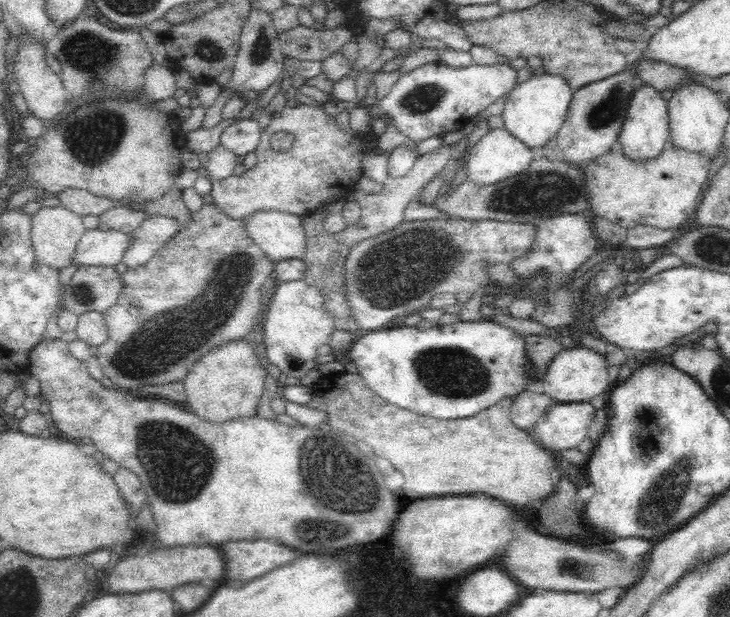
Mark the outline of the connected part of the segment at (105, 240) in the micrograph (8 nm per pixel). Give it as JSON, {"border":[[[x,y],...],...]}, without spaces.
{"border":[[[86,230],[80,238],[80,244],[76,248],[76,256],[72,264],[82,266],[104,266],[114,268],[118,262],[124,260],[124,252],[130,244],[128,234],[116,232],[116,230]]]}

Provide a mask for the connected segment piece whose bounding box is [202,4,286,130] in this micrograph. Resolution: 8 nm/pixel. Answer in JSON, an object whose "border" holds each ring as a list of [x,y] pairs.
{"border":[[[252,4],[252,10],[250,10],[250,14],[248,14],[248,18],[244,22],[244,28],[242,28],[240,52],[238,52],[238,58],[236,58],[236,66],[232,68],[232,78],[230,78],[230,82],[224,88],[220,88],[220,94],[218,94],[216,102],[210,108],[206,108],[206,118],[202,122],[202,128],[210,130],[216,124],[220,124],[224,120],[222,118],[224,104],[228,100],[232,100],[234,96],[238,96],[238,92],[268,90],[278,80],[278,76],[282,72],[282,66],[284,66],[284,58],[286,58],[286,54],[282,52],[280,34],[276,32],[276,26],[272,22],[272,14],[262,10],[262,8],[256,8]]]}

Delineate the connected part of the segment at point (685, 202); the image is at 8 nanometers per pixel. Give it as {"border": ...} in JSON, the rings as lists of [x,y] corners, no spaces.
{"border":[[[668,140],[668,146],[664,146],[658,158],[652,158],[646,164],[630,162],[622,156],[620,144],[616,142],[610,152],[588,162],[586,168],[582,166],[582,170],[586,174],[588,202],[596,216],[606,218],[608,222],[614,222],[626,230],[640,224],[670,230],[682,226],[688,214],[692,214],[692,208],[700,194],[700,186],[708,176],[710,160],[702,154],[678,150],[670,146]]]}

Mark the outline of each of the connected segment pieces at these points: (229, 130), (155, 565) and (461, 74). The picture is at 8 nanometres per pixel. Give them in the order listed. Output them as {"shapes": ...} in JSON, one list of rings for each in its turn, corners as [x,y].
{"shapes":[[[[254,118],[236,120],[222,130],[222,146],[232,150],[236,156],[256,152],[260,138],[262,138],[262,128]]],[[[176,546],[176,548],[162,548],[156,552],[136,554],[128,556],[122,562],[116,564],[114,572],[108,576],[110,592],[118,594],[138,594],[142,590],[150,588],[162,588],[162,590],[174,590],[184,584],[200,582],[202,578],[222,578],[226,576],[226,564],[222,558],[220,546]]],[[[442,60],[424,64],[400,76],[392,90],[374,104],[374,114],[380,118],[384,112],[392,118],[394,126],[416,144],[430,138],[442,138],[450,132],[458,132],[466,122],[476,120],[486,112],[496,98],[504,98],[516,86],[516,72],[508,64],[480,66],[470,64],[466,68],[452,68]]]]}

